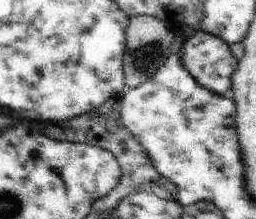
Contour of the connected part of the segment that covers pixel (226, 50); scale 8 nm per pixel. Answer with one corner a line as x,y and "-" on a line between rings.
199,31
185,40
181,54
183,66
200,86
213,94
231,97
232,76
239,61
224,40

